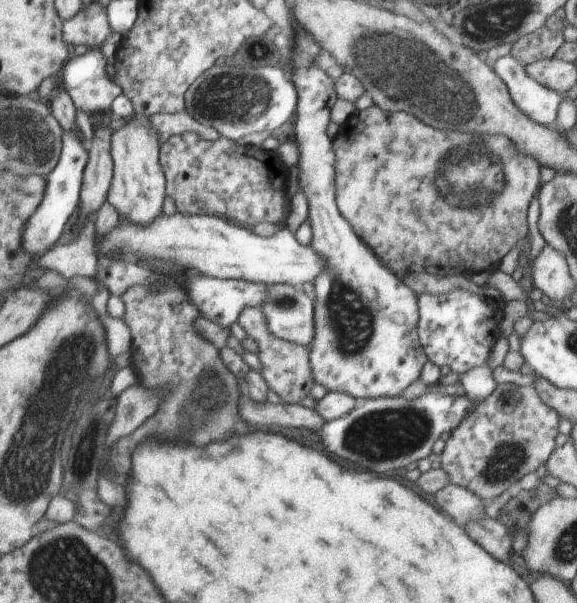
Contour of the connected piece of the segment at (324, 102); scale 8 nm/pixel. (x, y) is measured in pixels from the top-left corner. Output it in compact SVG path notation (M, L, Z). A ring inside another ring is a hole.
M295 21L294 38L289 40L292 48L281 58L289 62L291 78L294 78L294 86L298 87L298 113L295 114L293 123L290 125L290 132L297 144L297 184L299 190L305 195L308 217L311 228L310 247L315 254L323 256L327 262L327 268L312 282L315 300L313 300L313 340L308 346L310 368L314 378L314 385L321 385L329 392L345 392L353 396L357 401L369 398L391 398L399 396L411 382L419 378L419 374L427 357L423 354L422 345L417 340L417 295L410 288L403 286L398 279L387 268L380 266L375 260L375 254L356 235L350 223L343 218L338 210L337 202L333 202L333 151L331 142L327 138L327 120L329 120L329 108L337 95L333 92L333 82L329 76L315 66L311 66L311 60L316 58L322 50L317 42L307 34ZM345 276L369 276L371 284L375 288L375 300L371 302L360 302L359 296L345 287Z

